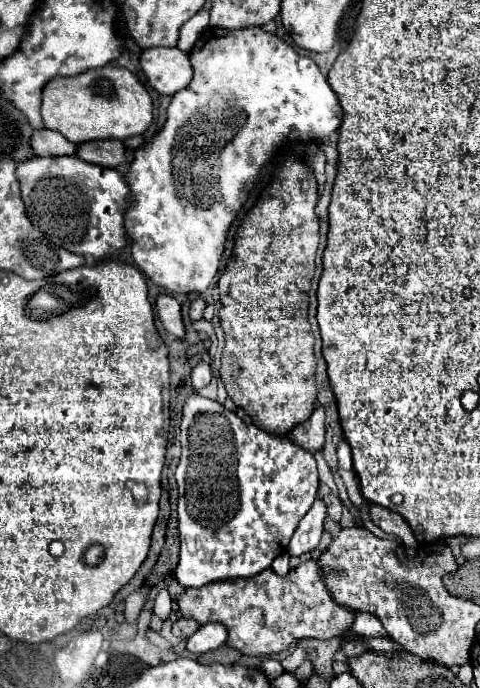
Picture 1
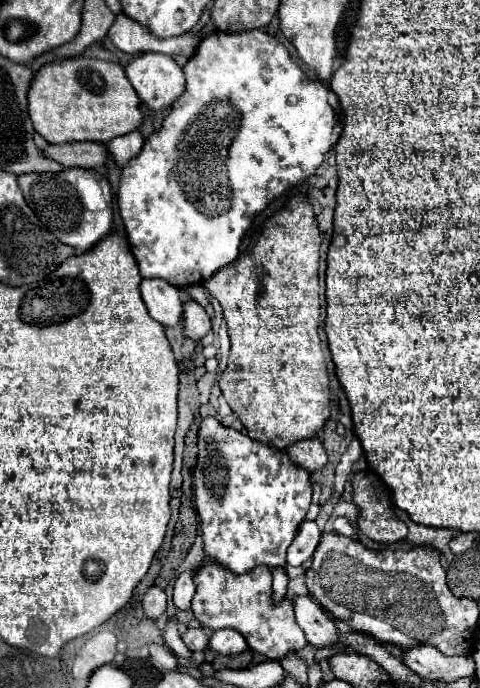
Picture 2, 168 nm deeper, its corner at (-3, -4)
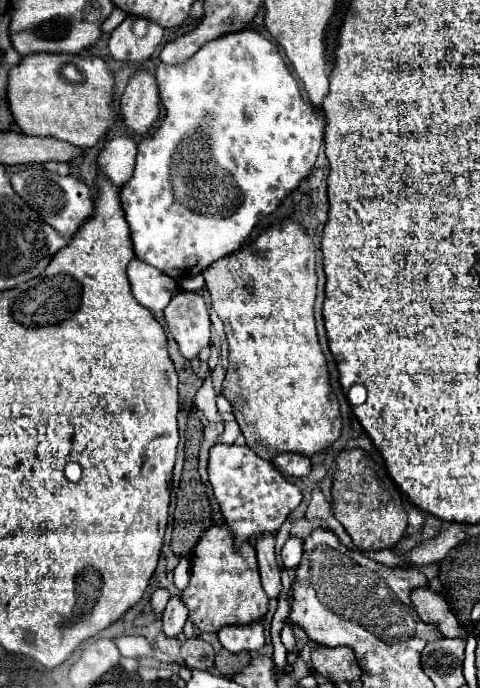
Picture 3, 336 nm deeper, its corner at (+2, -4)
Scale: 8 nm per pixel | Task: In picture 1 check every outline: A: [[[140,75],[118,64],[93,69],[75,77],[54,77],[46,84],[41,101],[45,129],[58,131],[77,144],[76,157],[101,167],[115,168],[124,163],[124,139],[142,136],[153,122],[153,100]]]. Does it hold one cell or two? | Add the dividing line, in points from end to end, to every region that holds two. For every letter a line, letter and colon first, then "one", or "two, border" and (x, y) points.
A: two, border (123, 142), (117, 138), (106, 138), (77, 144)

